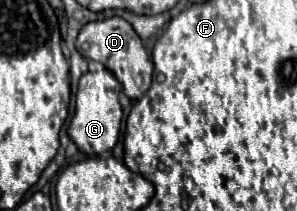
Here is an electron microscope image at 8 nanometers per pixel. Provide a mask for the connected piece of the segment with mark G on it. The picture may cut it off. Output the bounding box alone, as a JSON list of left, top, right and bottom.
[68,70,122,156]

